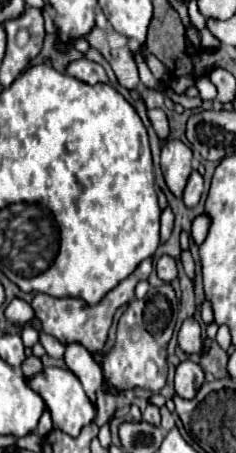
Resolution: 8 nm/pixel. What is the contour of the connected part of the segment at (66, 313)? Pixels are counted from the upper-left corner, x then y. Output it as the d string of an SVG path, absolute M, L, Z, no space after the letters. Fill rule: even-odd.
M151 259L143 261L135 273L131 273L131 277L127 277L125 281L121 281L99 305L95 307L89 307L85 305L83 301L79 299L55 299L55 297L47 297L47 295L41 295L37 293L35 299L31 301L31 307L35 311L35 317L41 321L43 325L43 331L53 335L55 339L59 339L63 345L71 345L71 343L81 343L91 355L97 355L103 351L105 343L107 343L107 335L109 335L109 329L113 325L113 317L117 313L117 309L121 305L127 305L135 299L135 285L141 281L141 279L147 279L151 273Z

